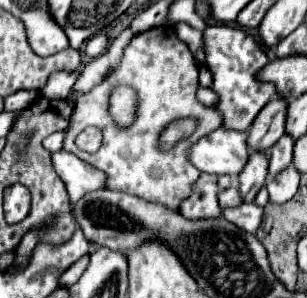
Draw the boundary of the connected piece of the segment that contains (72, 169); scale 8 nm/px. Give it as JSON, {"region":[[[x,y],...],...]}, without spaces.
{"region":[[[66,149],[54,153],[52,163],[54,163],[60,179],[64,179],[66,191],[70,195],[70,211],[74,211],[74,205],[86,193],[106,189],[106,175],[100,169],[90,167],[88,163],[84,163],[82,159],[78,159],[76,155],[72,155]]]}

